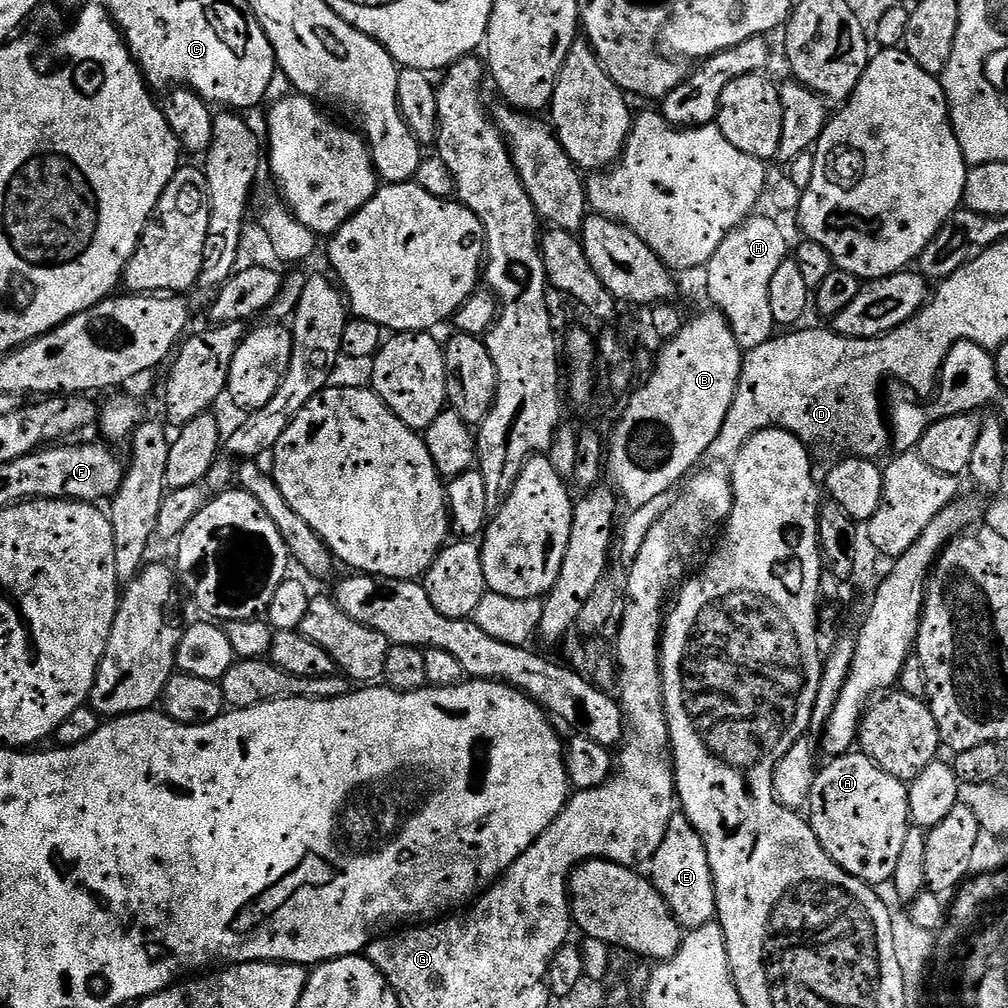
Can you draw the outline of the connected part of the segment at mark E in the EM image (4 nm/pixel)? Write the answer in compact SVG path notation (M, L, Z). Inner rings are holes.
M683 811L672 813L666 838L662 838L662 846L658 846L650 864L653 864L651 875L654 877L654 887L663 896L668 911L676 917L676 923L681 929L704 928L711 920L713 923L717 919L718 893L712 859L708 856L704 839L698 834L698 830L694 830Z

